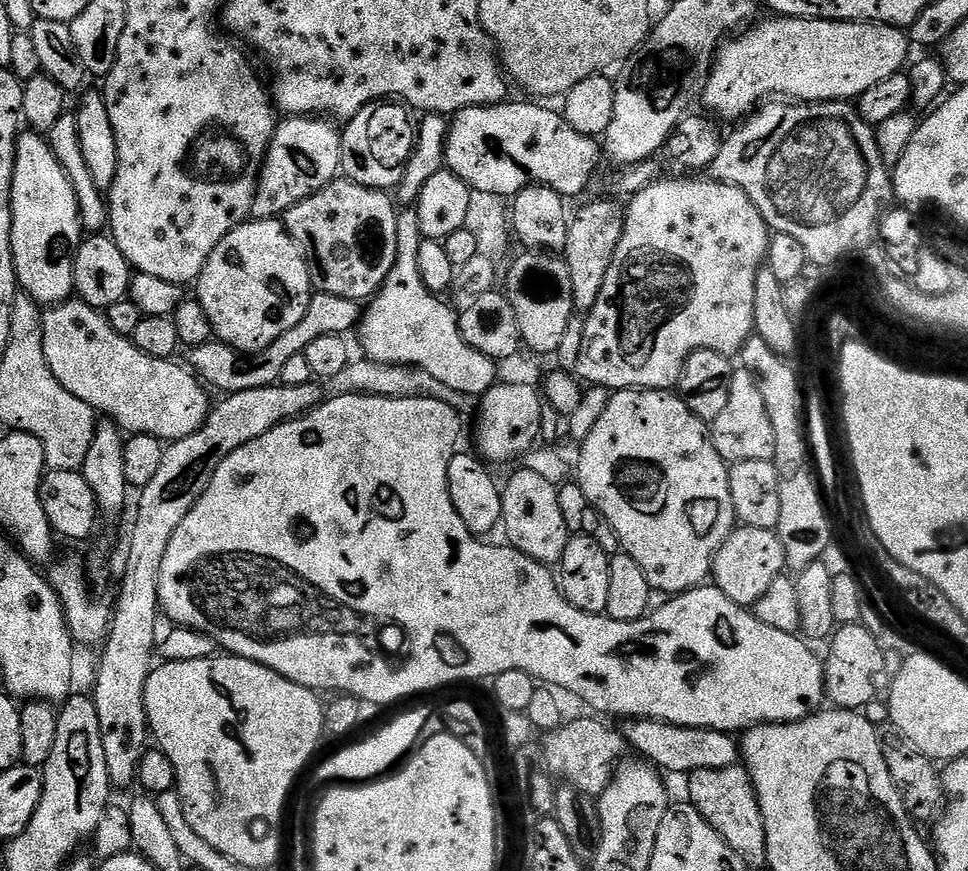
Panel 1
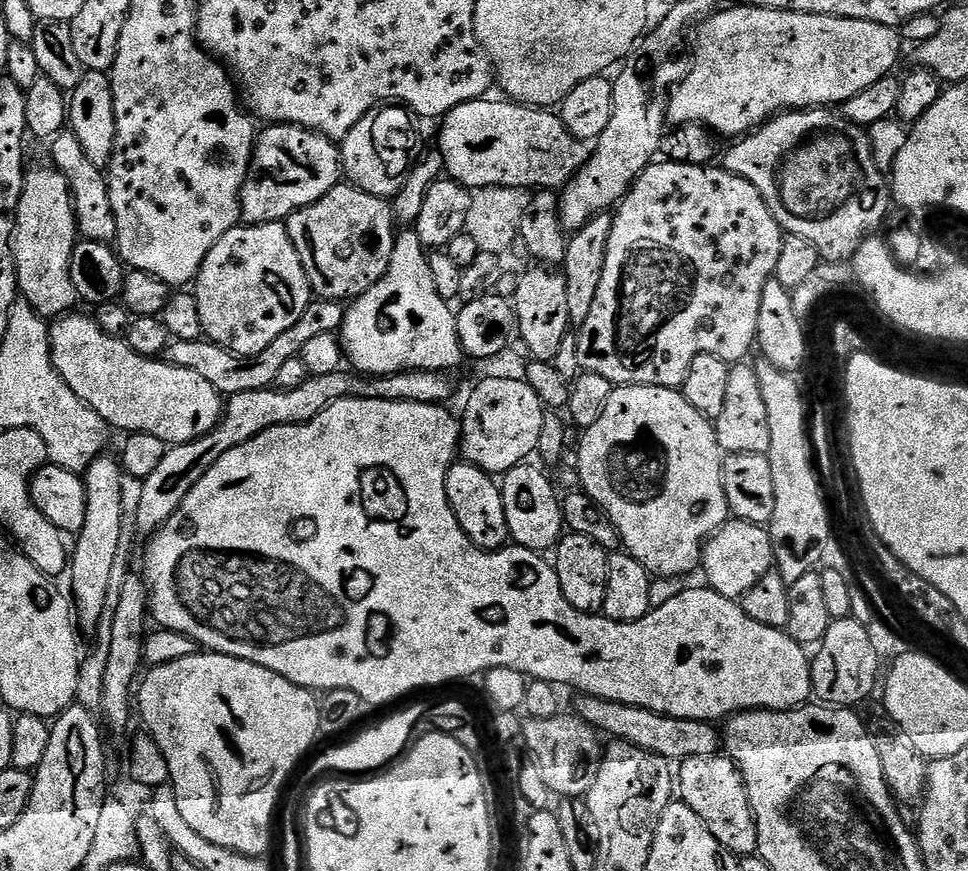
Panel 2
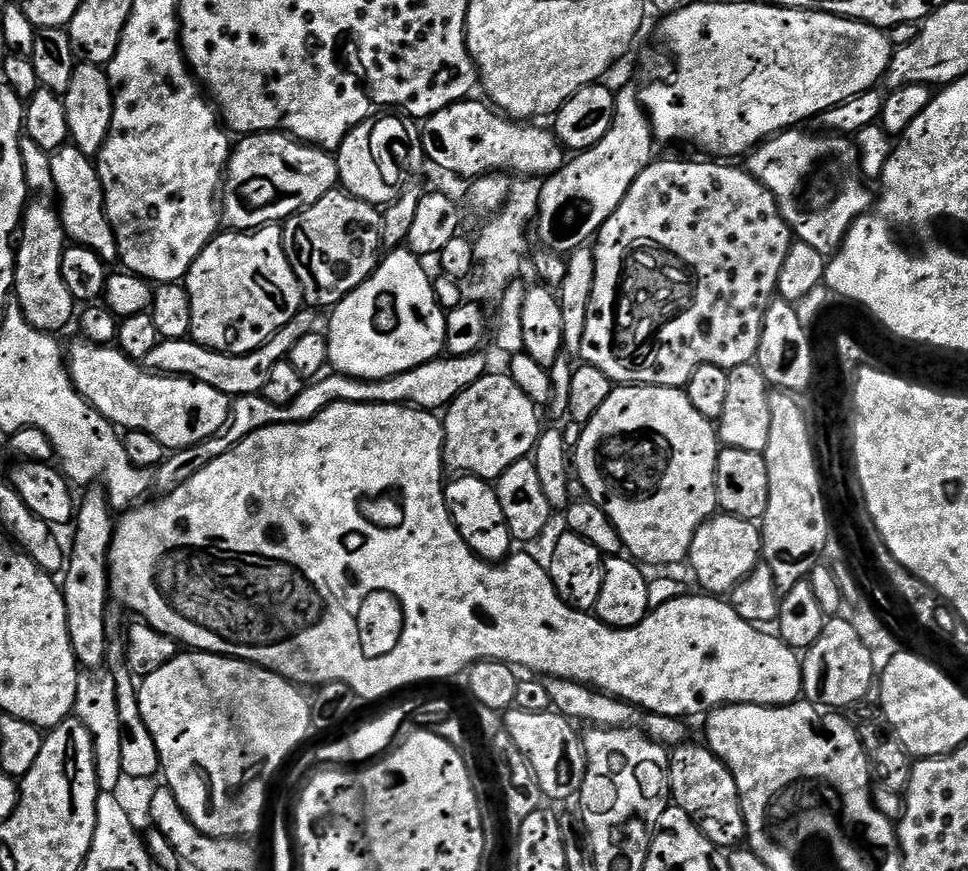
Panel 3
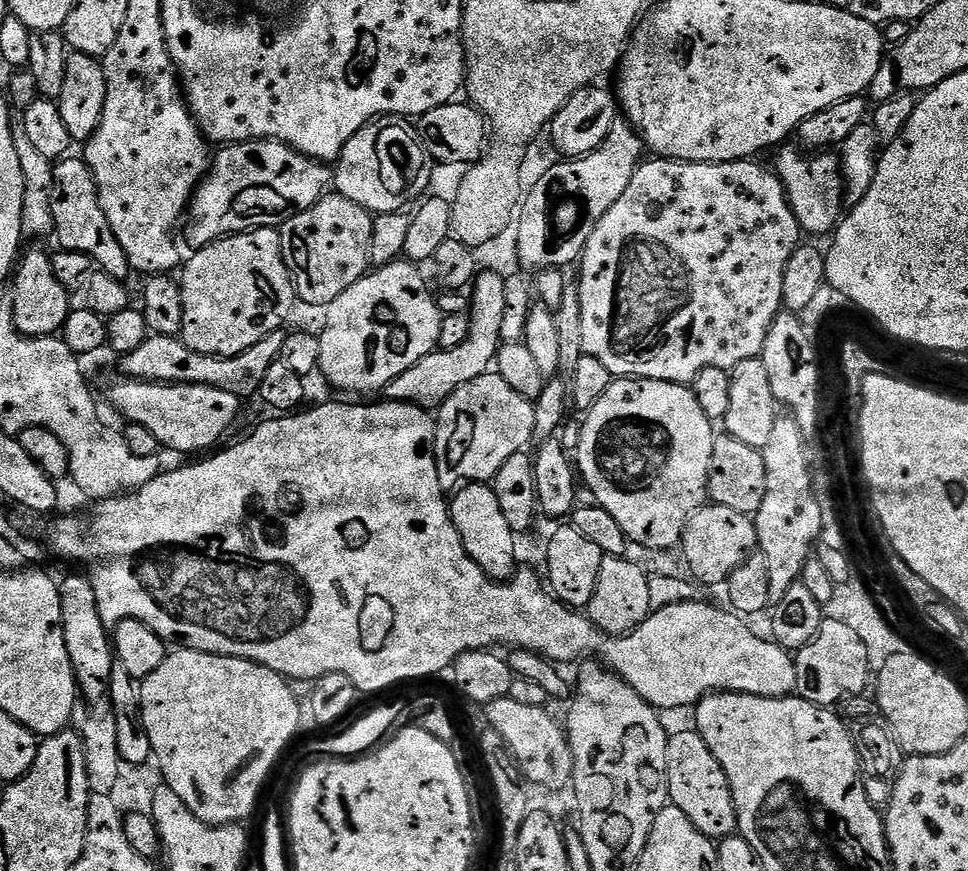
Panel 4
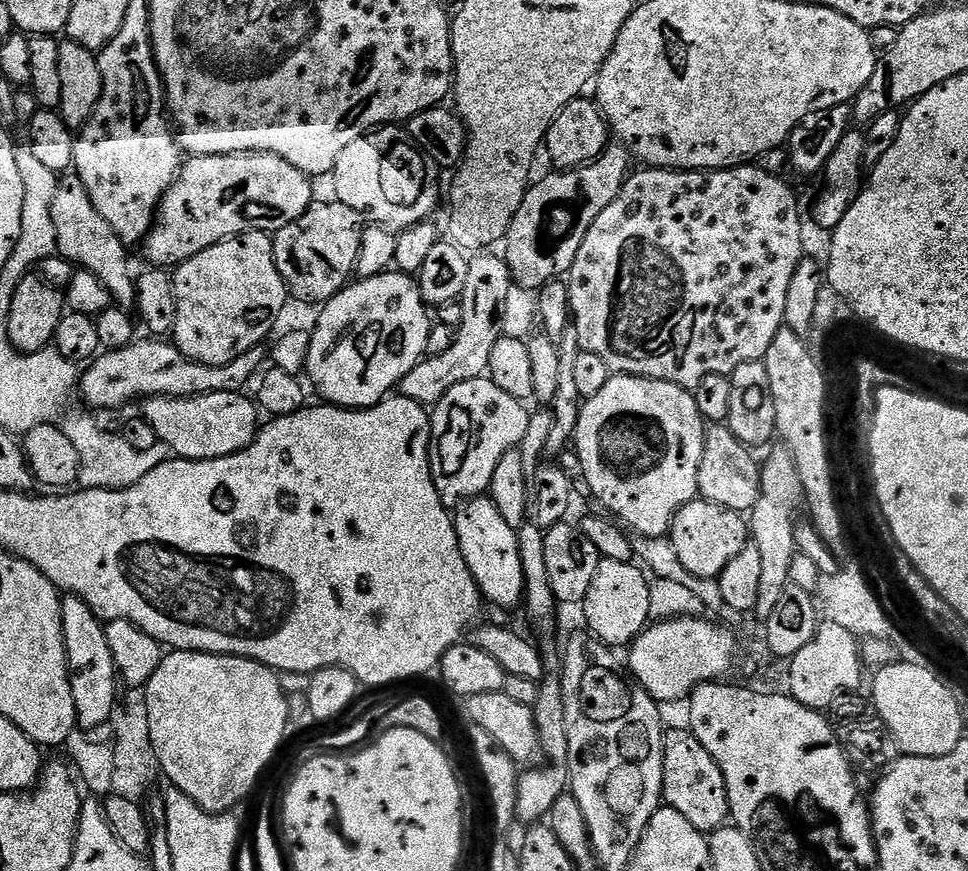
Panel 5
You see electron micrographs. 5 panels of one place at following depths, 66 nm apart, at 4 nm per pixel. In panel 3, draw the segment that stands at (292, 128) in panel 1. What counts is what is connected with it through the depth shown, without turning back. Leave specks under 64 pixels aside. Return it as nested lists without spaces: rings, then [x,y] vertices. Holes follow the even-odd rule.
[[[254,132],[243,137],[244,140],[235,145],[232,149],[232,157],[228,159],[228,170],[224,174],[224,182],[222,185],[222,220],[229,229],[238,232],[250,232],[257,228],[264,228],[268,224],[280,224],[289,220],[291,216],[296,216],[303,208],[314,206],[314,202],[318,202],[318,198],[322,198],[325,194],[333,191],[340,184],[340,171],[336,165],[335,155],[331,151],[318,148],[314,144],[306,144],[303,140],[297,140],[296,137],[288,135],[286,132]]]

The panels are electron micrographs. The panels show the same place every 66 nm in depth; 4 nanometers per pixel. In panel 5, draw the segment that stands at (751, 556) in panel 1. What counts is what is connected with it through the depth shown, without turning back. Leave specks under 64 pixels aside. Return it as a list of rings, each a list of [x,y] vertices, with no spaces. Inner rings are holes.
[[[697,498],[678,510],[670,539],[678,552],[679,561],[690,574],[696,578],[715,580],[720,577],[722,570],[726,570],[730,558],[734,558],[738,550],[750,543],[750,524],[741,513],[718,506],[718,502]]]

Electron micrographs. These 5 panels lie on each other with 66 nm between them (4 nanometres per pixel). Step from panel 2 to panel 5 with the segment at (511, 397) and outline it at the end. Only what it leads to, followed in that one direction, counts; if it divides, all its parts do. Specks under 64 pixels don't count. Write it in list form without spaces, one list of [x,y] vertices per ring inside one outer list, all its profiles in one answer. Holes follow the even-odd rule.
[[[481,378],[458,382],[431,409],[432,477],[438,498],[449,510],[491,489],[502,454],[519,449],[522,438],[526,438],[530,412],[524,408],[525,401],[510,398],[491,378]]]

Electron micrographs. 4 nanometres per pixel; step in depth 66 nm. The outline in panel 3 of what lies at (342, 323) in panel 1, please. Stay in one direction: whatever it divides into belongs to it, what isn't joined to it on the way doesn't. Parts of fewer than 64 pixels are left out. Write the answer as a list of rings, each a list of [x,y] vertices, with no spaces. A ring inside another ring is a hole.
[[[302,310],[290,318],[282,330],[278,330],[258,350],[231,356],[229,352],[215,352],[206,346],[202,346],[192,339],[187,340],[160,340],[150,354],[142,361],[143,367],[149,372],[155,372],[162,376],[187,376],[189,380],[206,382],[206,386],[214,386],[222,394],[229,398],[238,396],[255,396],[263,393],[266,386],[266,378],[270,378],[270,369],[278,366],[278,362],[288,359],[290,350],[302,337],[317,331],[317,313],[312,310]]]

